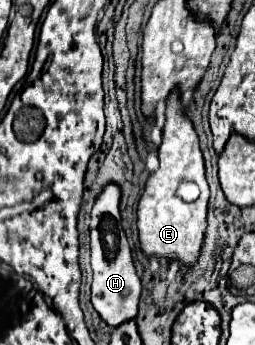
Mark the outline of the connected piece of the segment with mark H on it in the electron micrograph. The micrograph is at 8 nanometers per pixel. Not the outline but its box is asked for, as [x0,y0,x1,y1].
[90,184,140,328]

